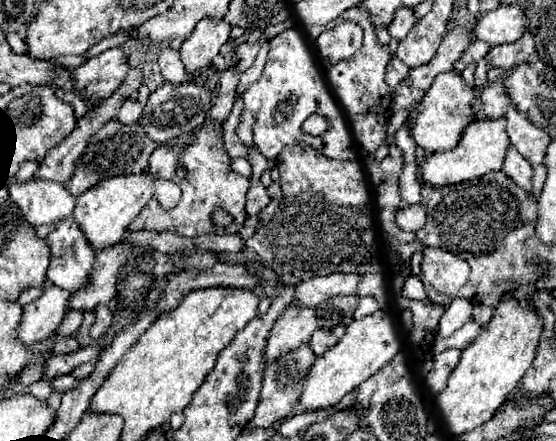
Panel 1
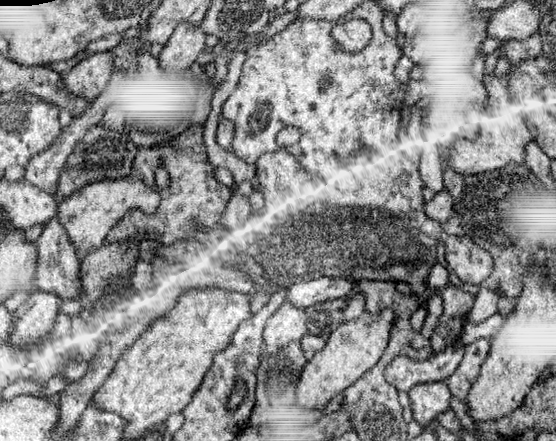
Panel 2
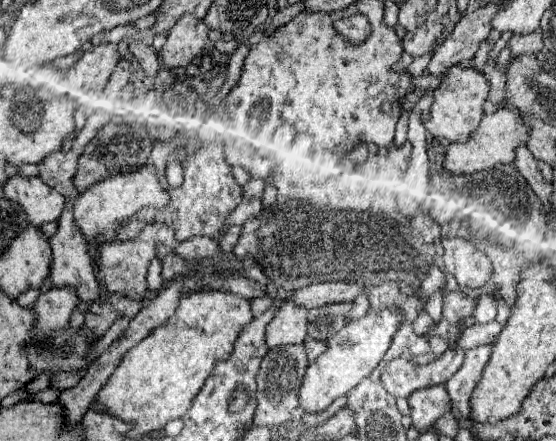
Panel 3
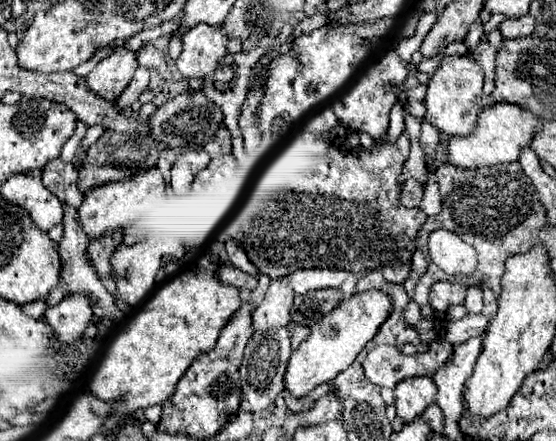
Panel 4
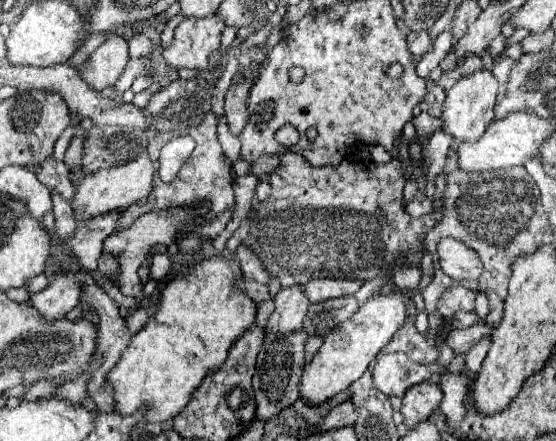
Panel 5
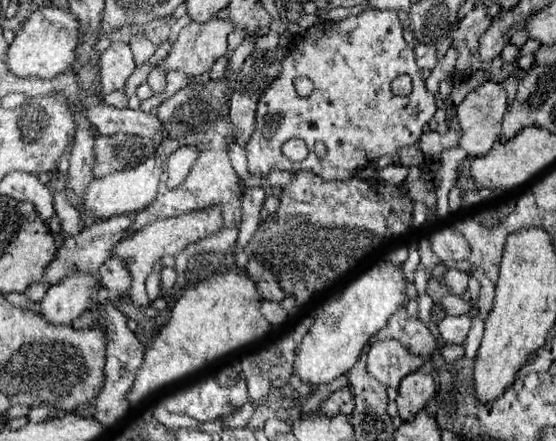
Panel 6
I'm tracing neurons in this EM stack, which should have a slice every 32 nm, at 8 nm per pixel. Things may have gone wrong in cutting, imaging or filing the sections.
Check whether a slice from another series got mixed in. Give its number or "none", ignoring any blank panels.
none

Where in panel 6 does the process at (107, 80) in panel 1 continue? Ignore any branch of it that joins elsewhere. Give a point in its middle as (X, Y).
(117, 63)

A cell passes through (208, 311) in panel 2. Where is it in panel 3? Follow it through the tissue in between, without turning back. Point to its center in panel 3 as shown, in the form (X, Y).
(156, 382)

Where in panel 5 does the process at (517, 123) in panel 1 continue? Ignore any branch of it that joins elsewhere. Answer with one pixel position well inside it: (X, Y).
(555, 151)

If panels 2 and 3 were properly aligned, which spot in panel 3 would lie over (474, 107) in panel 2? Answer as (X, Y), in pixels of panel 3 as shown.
(473, 99)

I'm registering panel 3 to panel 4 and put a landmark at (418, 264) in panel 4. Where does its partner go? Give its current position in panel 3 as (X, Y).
(433, 274)

